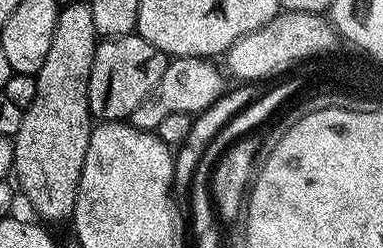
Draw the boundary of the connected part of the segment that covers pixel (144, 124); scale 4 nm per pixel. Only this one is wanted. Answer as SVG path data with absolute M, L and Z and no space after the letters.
M177 56L168 59L165 74L161 74L161 82L157 82L157 86L153 86L145 102L141 102L137 110L133 110L133 114L129 117L130 123L144 130L157 130L168 114L178 112L198 114L205 111L223 92L225 72L220 65L218 68L215 64L218 63L201 56Z

